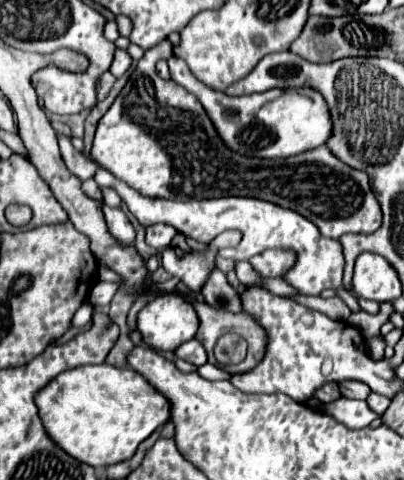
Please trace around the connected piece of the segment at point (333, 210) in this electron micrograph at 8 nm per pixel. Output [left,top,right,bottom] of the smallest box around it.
[90,41,382,239]

